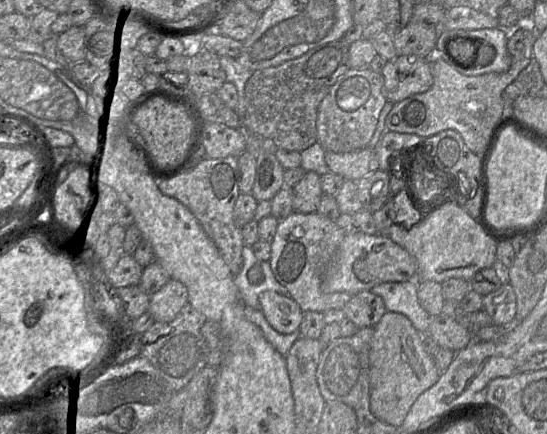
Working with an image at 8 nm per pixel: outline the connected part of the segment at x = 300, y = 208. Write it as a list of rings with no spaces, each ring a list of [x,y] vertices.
[[[307,171],[291,189],[294,212],[309,214],[317,211],[320,200],[324,195],[321,189],[320,177],[314,171]]]

